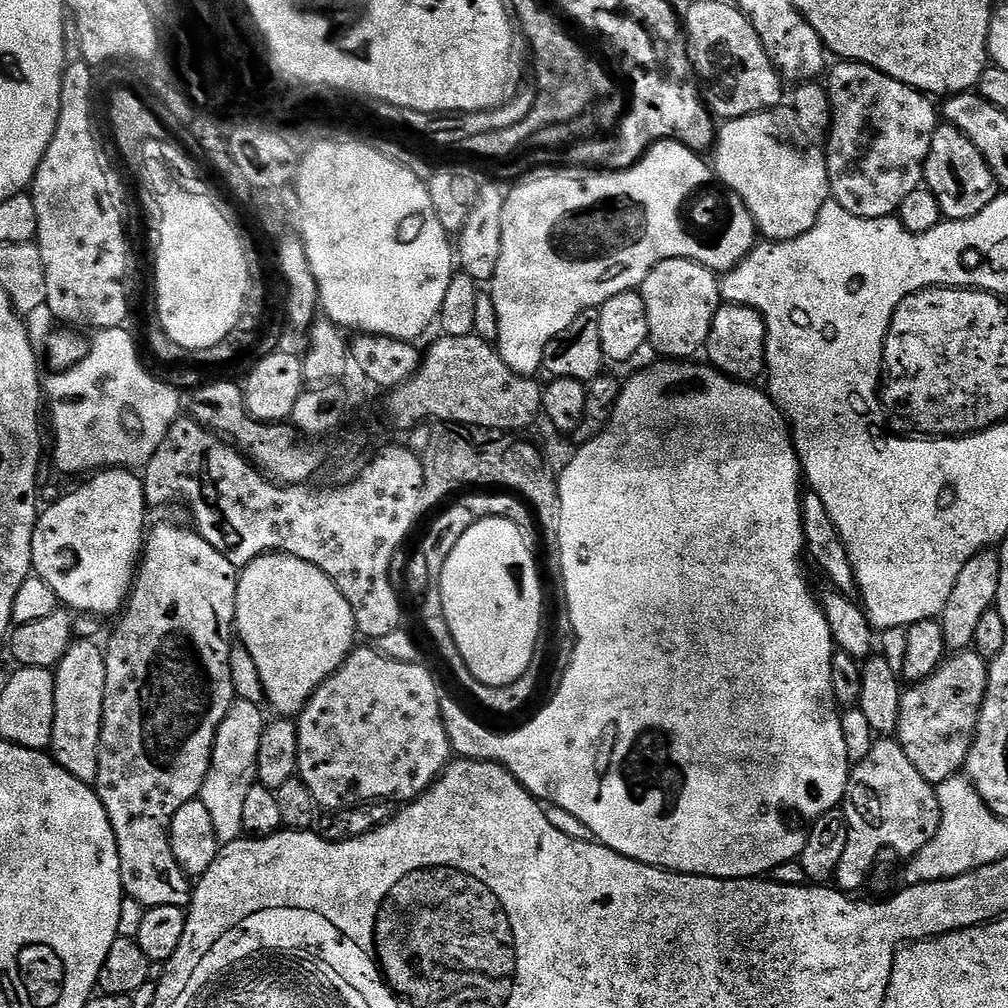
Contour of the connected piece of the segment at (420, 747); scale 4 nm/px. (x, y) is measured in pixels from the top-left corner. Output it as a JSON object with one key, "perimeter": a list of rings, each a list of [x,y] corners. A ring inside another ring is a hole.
{"perimeter":[[[363,646],[353,648],[343,666],[334,674],[330,674],[330,678],[326,678],[326,682],[322,682],[322,686],[318,686],[318,690],[314,690],[307,706],[303,708],[296,720],[296,729],[298,730],[298,766],[296,771],[298,778],[310,790],[310,794],[314,794],[317,805],[321,809],[329,808],[332,812],[340,812],[343,808],[352,808],[355,804],[364,804],[367,800],[400,800],[399,802],[416,800],[435,784],[436,779],[448,767],[454,756],[452,743],[446,734],[446,726],[442,722],[442,710],[440,709],[442,691],[440,692],[439,686],[436,685],[431,670],[424,665],[424,662],[395,661],[384,656],[375,647],[368,647],[370,648],[363,648]]]}

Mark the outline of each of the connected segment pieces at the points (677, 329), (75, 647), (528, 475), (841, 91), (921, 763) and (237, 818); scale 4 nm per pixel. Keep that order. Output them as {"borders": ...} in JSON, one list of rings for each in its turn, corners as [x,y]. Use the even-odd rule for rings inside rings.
{"borders":[[[[674,258],[656,264],[638,291],[646,302],[648,339],[661,357],[684,362],[705,351],[714,314],[722,303],[717,273],[693,260]]],[[[77,639],[54,669],[54,734],[50,755],[78,782],[92,786],[98,778],[100,735],[106,698],[105,649],[95,639]]],[[[448,426],[435,429],[430,438],[429,449],[422,456],[424,462],[424,489],[422,502],[430,510],[435,504],[443,505],[451,492],[459,488],[476,486],[495,486],[500,490],[511,490],[519,494],[534,509],[535,519],[541,529],[545,528],[544,540],[552,546],[560,543],[560,490],[557,477],[552,476],[544,456],[524,438],[496,438],[493,444],[479,448],[471,444],[459,431]],[[536,479],[536,480],[535,480]],[[496,484],[496,485],[488,485]]],[[[852,60],[831,65],[826,76],[826,87],[832,103],[832,131],[826,141],[831,199],[836,200],[842,210],[850,210],[850,214],[858,218],[896,216],[906,197],[924,184],[926,158],[938,127],[937,105],[935,108],[932,105],[935,103],[916,88]]],[[[974,650],[951,653],[940,667],[934,670],[925,680],[915,681],[905,687],[901,694],[901,713],[895,739],[900,741],[906,758],[933,786],[946,782],[946,778],[957,775],[967,765],[968,755],[978,730],[978,722],[982,714],[982,706],[988,689],[989,661],[982,659]]],[[[245,699],[233,700],[226,718],[218,728],[218,734],[215,735],[211,768],[207,771],[199,799],[209,811],[214,832],[222,846],[241,839],[245,833],[242,826],[243,803],[255,781],[258,745],[261,742],[259,732],[264,725],[261,711],[263,709],[259,705],[246,702]]]]}

